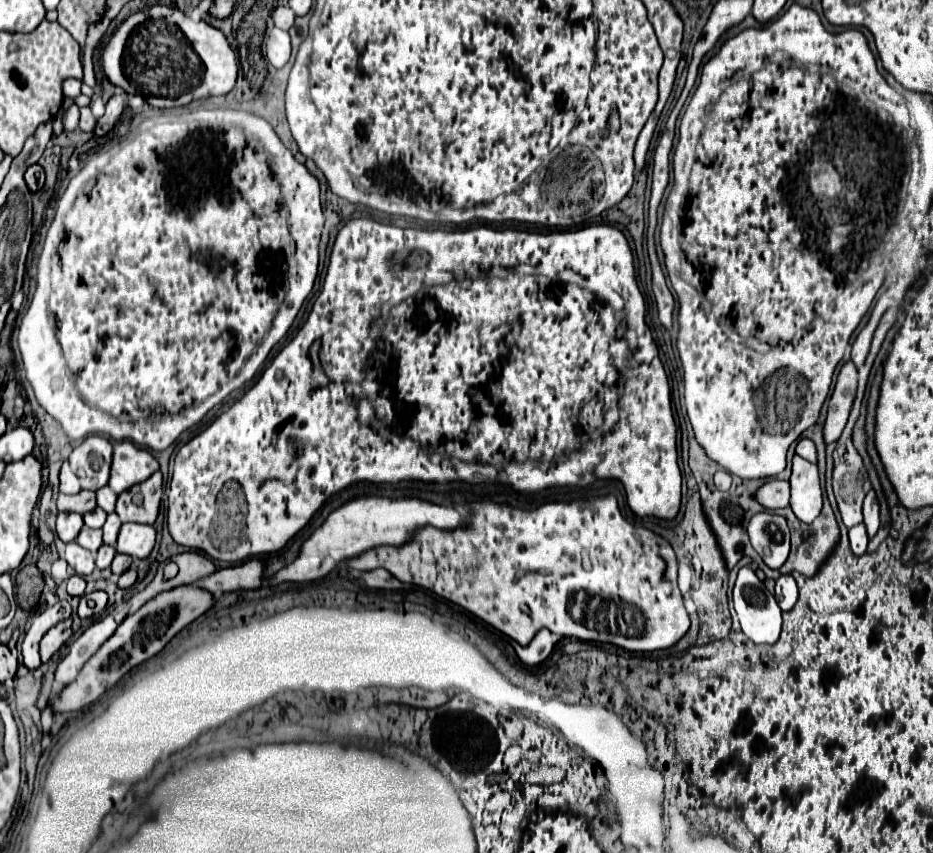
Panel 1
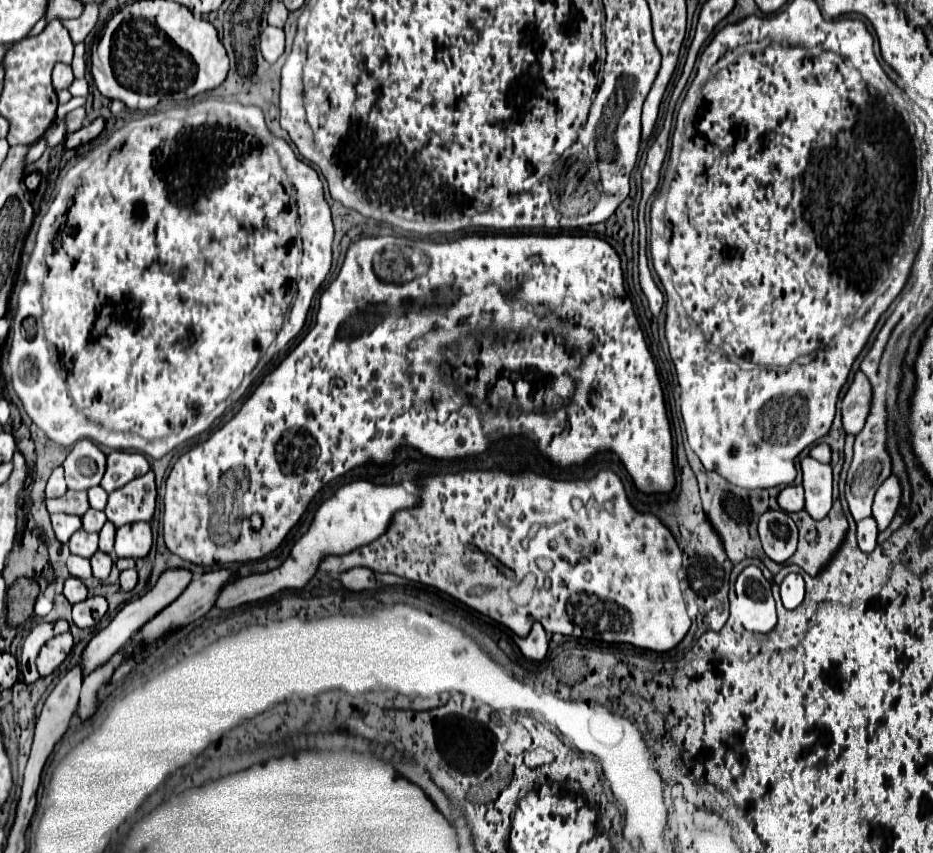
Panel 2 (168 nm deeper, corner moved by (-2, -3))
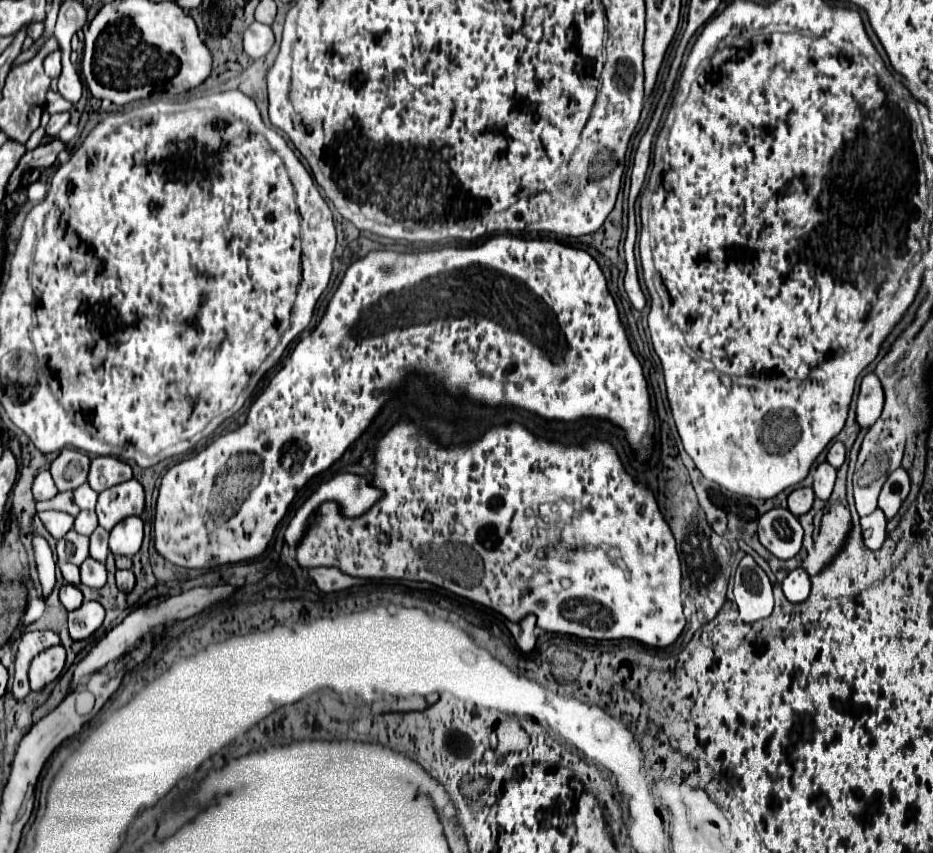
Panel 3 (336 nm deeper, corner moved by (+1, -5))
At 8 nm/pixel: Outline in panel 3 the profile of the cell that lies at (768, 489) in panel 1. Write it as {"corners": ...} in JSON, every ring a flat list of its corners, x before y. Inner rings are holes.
{"corners":[[798,487,798,489,792,491,790,497,788,497,788,509,790,509,796,517,808,513,810,507,812,507,812,503,814,503,814,491,812,491,812,487]]}

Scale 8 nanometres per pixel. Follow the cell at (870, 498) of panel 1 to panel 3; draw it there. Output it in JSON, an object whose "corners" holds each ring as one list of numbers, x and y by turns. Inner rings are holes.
{"corners":[[900,467,900,469,896,469,896,471,888,477,888,481,886,481,884,487,882,487,880,499,878,499,878,507,884,511,884,515,886,515,888,519,892,519,892,517,898,513,898,509,900,509,902,501,906,499,908,491,910,491,910,477,908,477,908,473]]}

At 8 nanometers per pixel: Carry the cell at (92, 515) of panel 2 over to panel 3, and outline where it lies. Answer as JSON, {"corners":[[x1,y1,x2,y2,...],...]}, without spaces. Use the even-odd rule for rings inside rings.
{"corners":[[80,511,76,521,74,521,74,531,76,533,82,533,82,535,92,535,92,531,98,527,98,519,96,519,96,513,92,511]]}

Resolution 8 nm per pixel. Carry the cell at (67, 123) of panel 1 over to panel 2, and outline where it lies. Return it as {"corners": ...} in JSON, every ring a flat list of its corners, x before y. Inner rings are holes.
{"corners":[[61,119,61,121,57,121,51,129,47,129,47,133,45,133,47,145,49,145,49,147,55,147,55,145,63,143,65,135,67,135,67,127,65,127,65,119]]}

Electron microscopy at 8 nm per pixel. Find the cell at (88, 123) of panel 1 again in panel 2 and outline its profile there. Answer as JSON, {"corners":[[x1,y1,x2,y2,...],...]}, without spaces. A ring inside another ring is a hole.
{"corners":[[85,107,67,113,67,129,69,129,69,131,81,129,81,127,83,127,83,119,85,119]]}

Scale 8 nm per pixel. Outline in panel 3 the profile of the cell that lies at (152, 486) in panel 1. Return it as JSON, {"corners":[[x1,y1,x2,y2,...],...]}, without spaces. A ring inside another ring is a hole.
{"corners":[[136,479,110,487,98,495,96,515,100,525,110,531,116,523,130,515,140,515,144,509,144,489]]}

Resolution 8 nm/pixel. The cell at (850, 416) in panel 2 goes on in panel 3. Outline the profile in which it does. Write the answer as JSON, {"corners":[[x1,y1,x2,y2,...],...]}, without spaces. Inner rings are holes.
{"corners":[[868,373,862,379,858,401,856,401,856,421,860,427,870,427,876,423,884,407,884,391,874,373]]}

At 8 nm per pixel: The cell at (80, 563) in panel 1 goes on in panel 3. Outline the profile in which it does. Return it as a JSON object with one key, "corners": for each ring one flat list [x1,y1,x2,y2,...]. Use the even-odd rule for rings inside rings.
{"corners":[[62,563,60,565,60,571,62,571,62,577,66,583,70,585,80,585,80,575,78,575,78,567,72,565,72,563]]}

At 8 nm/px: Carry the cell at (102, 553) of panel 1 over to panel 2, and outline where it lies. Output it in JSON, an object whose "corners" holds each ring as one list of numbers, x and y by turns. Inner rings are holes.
{"corners":[[97,551,89,561,91,561,91,567,93,567,93,577,97,577,97,579,107,579,109,577,109,571,113,567,113,559,111,559,109,553]]}

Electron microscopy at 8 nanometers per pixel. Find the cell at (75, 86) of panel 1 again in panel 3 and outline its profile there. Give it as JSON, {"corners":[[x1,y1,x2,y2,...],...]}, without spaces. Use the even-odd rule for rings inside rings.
{"corners":[[54,51,50,55,46,55,44,59,44,71,50,79,58,79,60,77,60,71,62,71,62,65,60,65,60,51]]}

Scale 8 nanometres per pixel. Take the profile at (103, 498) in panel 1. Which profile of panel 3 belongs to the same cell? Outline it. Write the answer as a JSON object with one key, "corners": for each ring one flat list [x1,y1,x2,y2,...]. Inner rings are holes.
{"corners":[[88,483,76,487,72,493,74,493,74,501,76,501,76,505,78,505,80,509,94,511,94,507,96,507,96,499,98,499,98,493,96,493]]}

